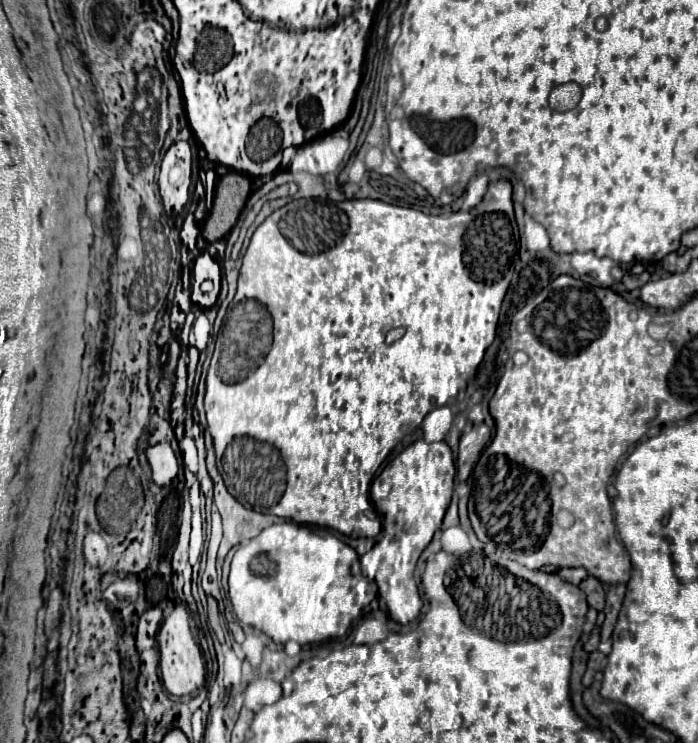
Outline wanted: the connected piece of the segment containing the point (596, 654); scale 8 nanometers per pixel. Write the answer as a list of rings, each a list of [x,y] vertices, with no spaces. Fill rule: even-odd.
[[[594,650],[594,652],[590,654],[590,658],[588,658],[588,668],[586,668],[586,674],[584,674],[584,678],[582,678],[584,686],[590,686],[590,684],[592,684],[594,674],[596,674],[598,670],[602,670],[604,664],[606,664],[606,656],[604,656],[600,650]]]

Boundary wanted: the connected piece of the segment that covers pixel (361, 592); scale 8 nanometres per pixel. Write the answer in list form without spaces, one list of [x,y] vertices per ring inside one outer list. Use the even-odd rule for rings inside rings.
[[[282,522],[268,526],[266,530],[262,530],[260,536],[240,544],[232,558],[228,596],[234,606],[234,614],[242,624],[258,628],[278,644],[286,644],[288,640],[296,640],[298,644],[310,644],[326,638],[346,636],[348,628],[360,617],[363,609],[377,597],[378,588],[373,582],[362,575],[356,550],[336,538],[330,528],[314,526],[312,530],[310,526]],[[258,560],[272,562],[272,572],[256,572],[252,566]]]

